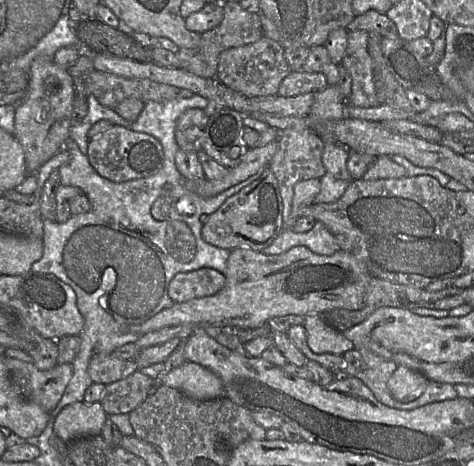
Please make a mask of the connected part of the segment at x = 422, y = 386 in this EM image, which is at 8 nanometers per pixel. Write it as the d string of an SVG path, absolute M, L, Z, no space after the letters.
M399 365L388 380L388 389L398 401L410 402L425 391L428 382L423 373Z

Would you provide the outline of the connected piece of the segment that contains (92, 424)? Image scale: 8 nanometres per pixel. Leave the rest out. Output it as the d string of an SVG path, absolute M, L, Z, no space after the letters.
M76 402L65 407L54 423L54 433L66 444L81 437L101 435L109 421L101 402Z

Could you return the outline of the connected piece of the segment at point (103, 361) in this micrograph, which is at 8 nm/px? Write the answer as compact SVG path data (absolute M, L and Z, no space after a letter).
M113 353L93 359L88 369L93 383L104 385L125 379L138 370L139 367L135 360L122 360Z

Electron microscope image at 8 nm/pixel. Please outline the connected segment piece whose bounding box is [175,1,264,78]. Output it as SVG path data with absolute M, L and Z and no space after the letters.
M221 1L224 15L219 25L201 34L201 42L196 48L181 48L177 55L181 69L185 69L203 78L216 78L219 63L219 54L232 47L243 46L258 41L264 34L261 24L261 15L244 10L239 2Z

